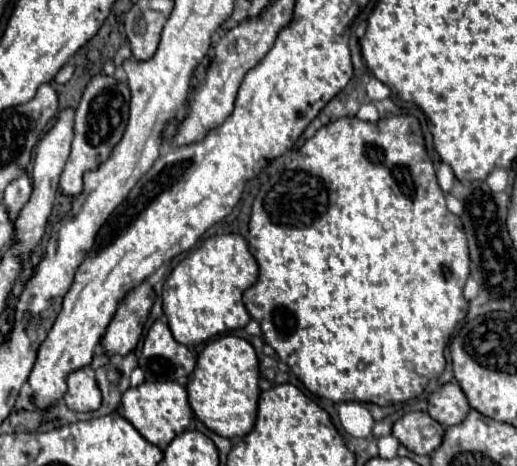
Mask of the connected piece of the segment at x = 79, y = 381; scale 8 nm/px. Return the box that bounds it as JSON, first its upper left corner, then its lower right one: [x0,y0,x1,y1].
[63,369,101,411]

